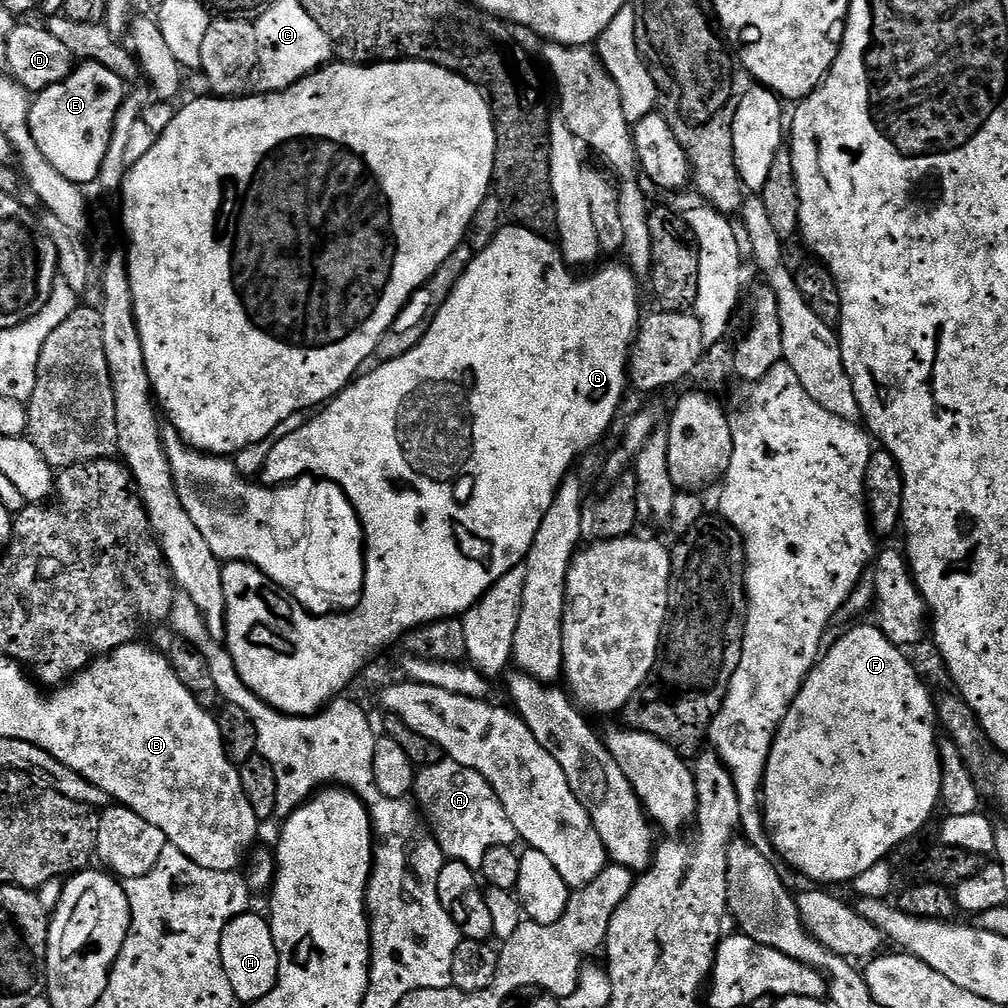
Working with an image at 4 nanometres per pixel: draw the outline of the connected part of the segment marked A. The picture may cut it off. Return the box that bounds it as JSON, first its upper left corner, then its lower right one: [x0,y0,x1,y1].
[414,758,517,870]

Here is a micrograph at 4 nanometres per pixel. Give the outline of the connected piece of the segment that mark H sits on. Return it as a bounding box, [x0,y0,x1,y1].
[222,910,280,1006]

